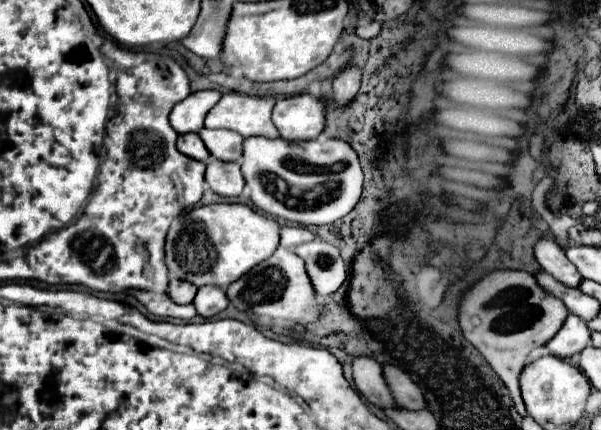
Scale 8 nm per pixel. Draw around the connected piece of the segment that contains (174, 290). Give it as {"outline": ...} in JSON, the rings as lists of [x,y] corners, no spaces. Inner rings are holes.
{"outline":[[[171,280],[169,282],[169,296],[177,304],[191,304],[197,294],[197,288],[193,284],[187,284],[185,280]]]}

